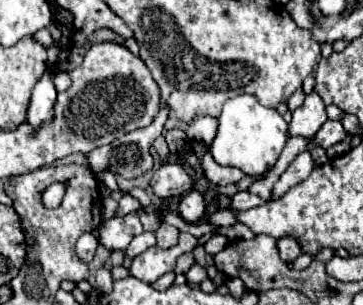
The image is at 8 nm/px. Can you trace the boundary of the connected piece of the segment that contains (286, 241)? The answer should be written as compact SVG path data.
M281 237L279 243L277 243L277 247L279 247L279 255L281 255L281 259L285 263L293 263L303 253L301 247L299 247L299 243L295 239L289 239L289 237Z

